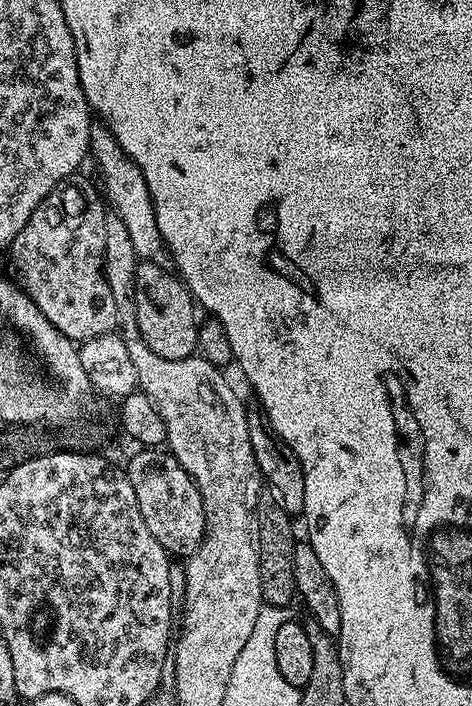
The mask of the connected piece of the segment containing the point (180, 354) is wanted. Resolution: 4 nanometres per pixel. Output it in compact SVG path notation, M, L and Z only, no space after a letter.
M141 259L137 263L134 287L136 331L158 358L187 360L197 351L198 308L184 281L169 272L163 272L152 260Z

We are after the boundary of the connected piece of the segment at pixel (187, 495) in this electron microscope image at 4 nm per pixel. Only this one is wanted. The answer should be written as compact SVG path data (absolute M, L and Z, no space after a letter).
M144 448L136 451L140 452L133 454L132 461L126 464L126 471L130 486L134 486L134 495L138 497L138 510L142 510L142 518L150 534L154 534L154 538L158 538L158 542L173 557L192 556L202 542L206 526L202 494L195 480L186 474L186 470L167 450Z

